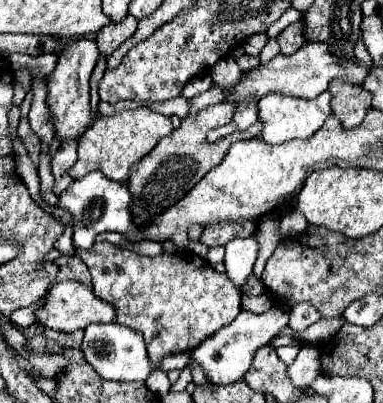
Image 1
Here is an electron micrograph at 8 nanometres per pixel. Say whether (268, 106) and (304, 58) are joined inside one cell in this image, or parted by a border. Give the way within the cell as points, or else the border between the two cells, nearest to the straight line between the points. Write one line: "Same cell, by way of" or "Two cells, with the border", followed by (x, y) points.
Two cells, with the border (257, 102), (267, 93), (279, 92), (293, 97), (315, 99), (315, 97), (328, 90)

